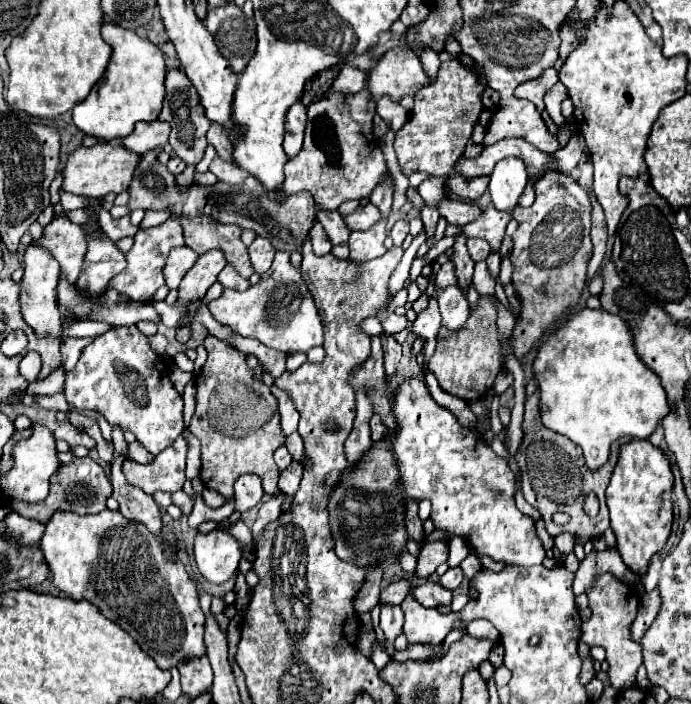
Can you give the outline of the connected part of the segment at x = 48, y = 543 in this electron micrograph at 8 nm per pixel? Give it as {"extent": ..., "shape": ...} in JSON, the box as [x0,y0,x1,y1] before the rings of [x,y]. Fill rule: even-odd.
{"extent":[40,511,204,669],"shape":[[[54,511],[46,523],[40,539],[40,551],[50,567],[52,583],[72,599],[86,599],[94,603],[108,619],[116,621],[128,635],[156,661],[158,667],[170,669],[180,659],[204,657],[204,613],[198,603],[196,583],[188,577],[180,561],[168,561],[162,553],[162,543],[142,525],[124,519],[120,511],[102,511],[96,515],[76,515],[68,511]]]}

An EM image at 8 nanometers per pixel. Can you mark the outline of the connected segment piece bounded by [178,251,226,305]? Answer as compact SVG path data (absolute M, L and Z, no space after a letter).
M206 251L198 257L198 261L186 271L180 287L178 287L178 305L190 303L190 299L200 299L206 295L208 287L216 281L218 273L224 269L222 251Z

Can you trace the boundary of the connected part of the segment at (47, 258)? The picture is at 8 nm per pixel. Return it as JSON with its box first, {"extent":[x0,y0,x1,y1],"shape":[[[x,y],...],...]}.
{"extent":[20,245,62,339],"shape":[[[28,245],[26,255],[24,255],[24,277],[22,277],[20,305],[22,305],[24,321],[34,329],[34,335],[38,339],[42,339],[42,337],[62,339],[62,313],[60,313],[58,299],[56,299],[58,279],[60,279],[58,261],[46,249]]]}

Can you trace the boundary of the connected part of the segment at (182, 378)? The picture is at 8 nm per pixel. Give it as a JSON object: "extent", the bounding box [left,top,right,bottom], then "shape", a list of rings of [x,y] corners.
{"extent":[170,367,192,393],"shape":[[[174,367],[172,373],[170,373],[170,381],[174,383],[174,387],[176,387],[178,393],[184,392],[184,387],[186,387],[186,383],[190,380],[192,380],[192,372],[180,371],[178,367]]]}

